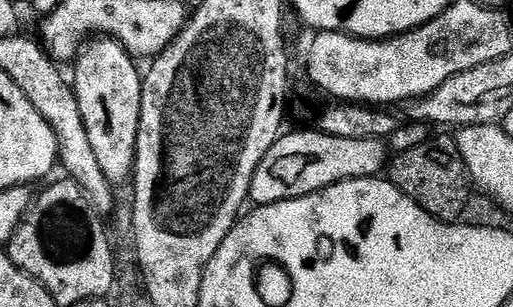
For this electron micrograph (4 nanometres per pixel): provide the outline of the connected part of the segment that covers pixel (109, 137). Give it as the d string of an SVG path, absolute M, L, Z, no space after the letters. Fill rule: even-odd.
M87 39L90 40L74 55L74 104L82 118L88 145L92 147L92 153L103 171L129 172L132 167L131 140L136 135L136 116L140 111L140 71L138 75L134 68L135 60L117 39Z

